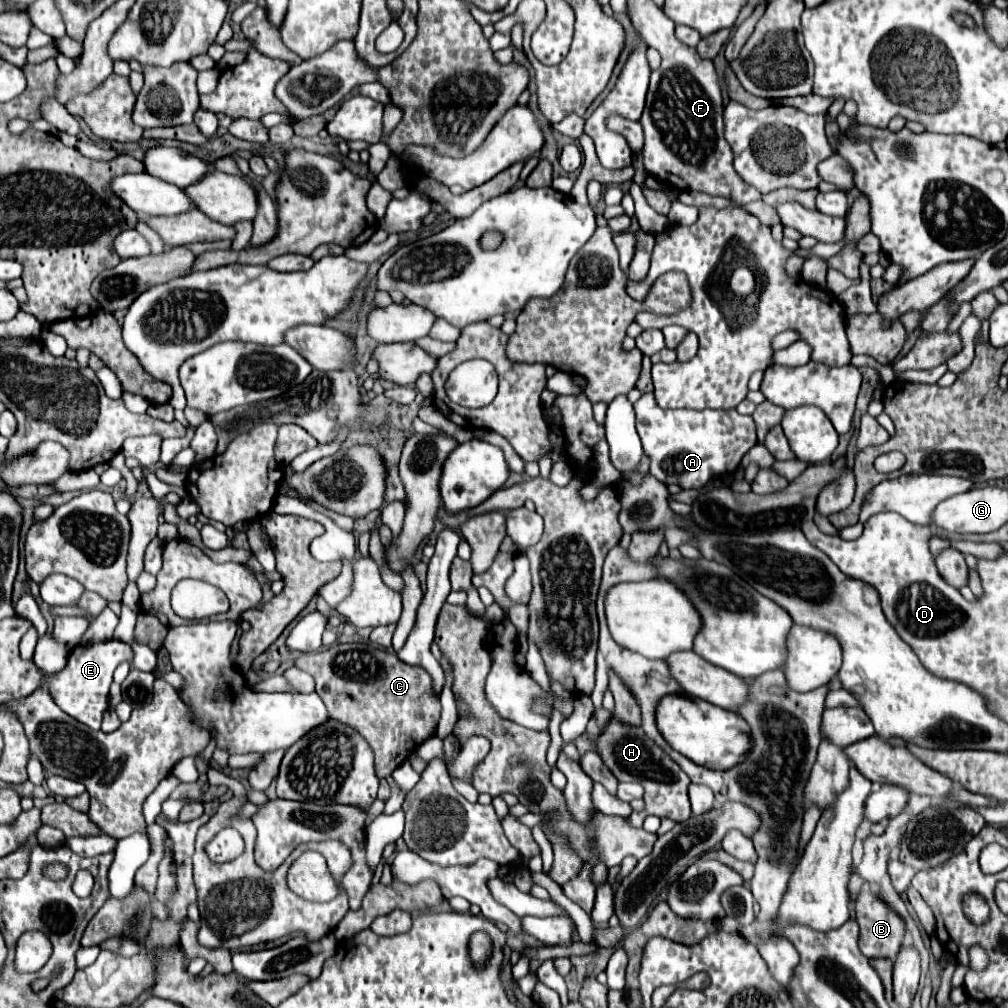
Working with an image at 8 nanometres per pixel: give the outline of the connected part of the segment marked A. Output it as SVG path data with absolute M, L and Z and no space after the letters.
M645 393L633 407L637 413L637 433L645 453L651 457L649 471L667 485L677 483L683 489L703 487L717 475L733 473L743 455L757 443L753 417L741 415L735 409L661 409L653 393Z

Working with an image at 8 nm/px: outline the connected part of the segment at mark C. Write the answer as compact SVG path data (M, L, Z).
M335 643L325 651L299 655L295 667L315 679L315 691L323 697L329 715L335 721L355 729L371 745L375 755L375 773L379 779L389 777L403 761L407 761L411 755L411 743L427 741L439 721L441 703L431 693L429 673L421 667L411 667L399 661L395 653L389 653L373 643Z

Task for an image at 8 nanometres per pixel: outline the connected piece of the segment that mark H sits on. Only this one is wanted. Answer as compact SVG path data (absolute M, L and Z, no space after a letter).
M611 721L607 729L597 737L597 753L601 755L603 763L611 769L611 773L619 781L635 781L641 783L645 789L645 813L673 819L675 823L681 823L691 817L687 787L689 777L675 765L675 761L669 759L645 733L641 727L625 727L619 721Z

